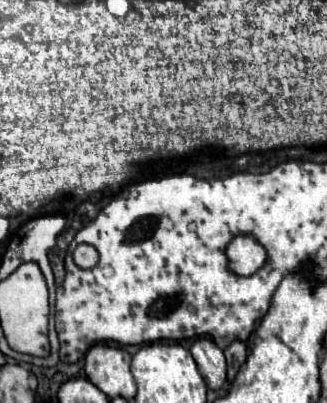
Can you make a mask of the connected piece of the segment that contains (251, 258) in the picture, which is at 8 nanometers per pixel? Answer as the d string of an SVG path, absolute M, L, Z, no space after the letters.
M237 235L227 245L229 269L235 275L247 277L259 271L267 263L267 251L251 235Z

